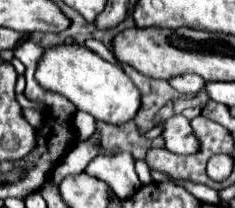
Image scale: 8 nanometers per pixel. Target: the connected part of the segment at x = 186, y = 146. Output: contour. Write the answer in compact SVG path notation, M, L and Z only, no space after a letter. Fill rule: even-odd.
M173 116L169 118L163 130L163 138L165 138L165 146L169 152L175 154L195 154L199 150L199 140L193 134L193 128L189 124L189 120L185 116Z

